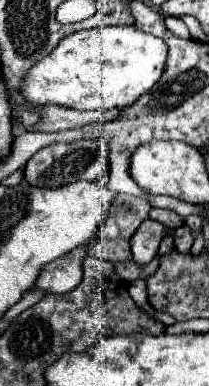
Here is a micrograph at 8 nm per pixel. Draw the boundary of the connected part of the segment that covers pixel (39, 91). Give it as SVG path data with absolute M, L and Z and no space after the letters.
M107 26L65 36L59 46L35 62L19 84L19 94L37 106L57 104L75 110L111 110L133 104L163 74L167 44L135 26Z

